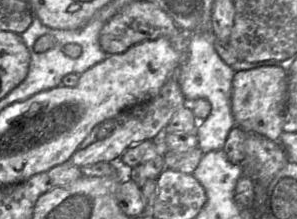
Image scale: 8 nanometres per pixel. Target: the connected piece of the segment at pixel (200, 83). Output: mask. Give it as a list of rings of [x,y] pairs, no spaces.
[[[195,31],[189,34],[188,57],[184,63],[177,66],[174,77],[178,81],[187,102],[205,98],[211,104],[210,114],[198,122],[195,130],[198,148],[203,153],[223,150],[230,130],[236,125],[231,109],[234,74],[235,71],[232,66],[229,66],[220,58],[213,42],[204,34]]]

